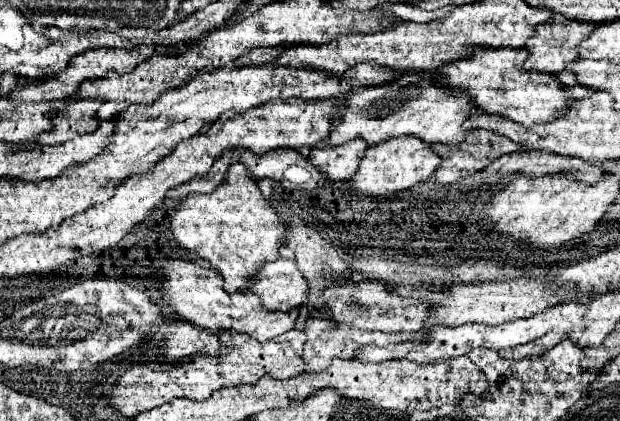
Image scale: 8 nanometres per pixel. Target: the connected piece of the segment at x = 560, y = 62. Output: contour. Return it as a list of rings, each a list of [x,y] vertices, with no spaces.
[[[564,16],[560,22],[542,22],[542,26],[536,26],[536,34],[526,42],[530,56],[524,68],[552,74],[564,70],[568,62],[578,58],[582,38],[592,34],[600,24],[602,22],[566,20]]]

